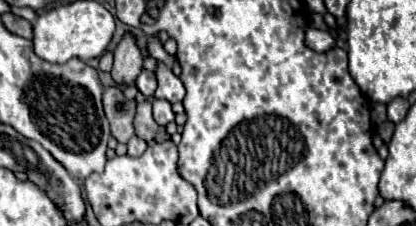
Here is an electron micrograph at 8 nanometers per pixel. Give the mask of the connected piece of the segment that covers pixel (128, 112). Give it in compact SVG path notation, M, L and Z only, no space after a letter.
M109 86L105 88L103 104L107 120L111 124L111 134L117 138L117 142L127 144L129 138L135 134L133 118L135 118L137 100L127 100L119 86Z

